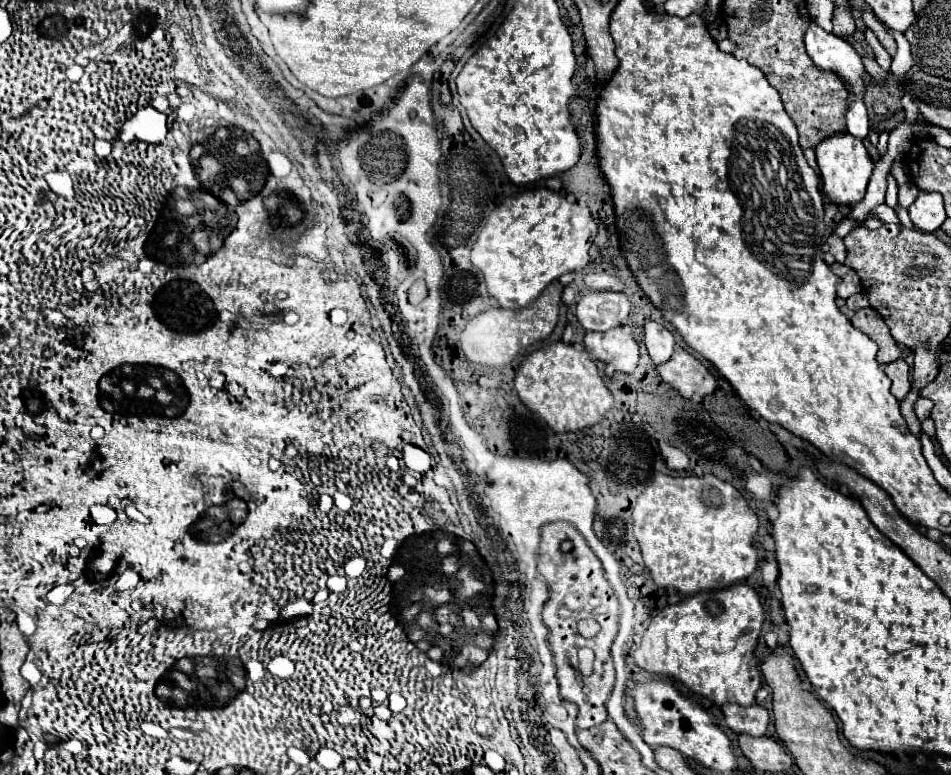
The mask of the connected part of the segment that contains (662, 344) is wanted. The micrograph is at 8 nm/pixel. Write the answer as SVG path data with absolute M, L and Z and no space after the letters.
M648 320L644 324L644 336L646 336L646 348L652 358L654 366L660 366L662 362L668 362L674 354L676 338L670 330L666 330L662 324Z

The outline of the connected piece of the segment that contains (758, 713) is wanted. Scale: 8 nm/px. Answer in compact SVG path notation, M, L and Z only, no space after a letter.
M728 702L728 704L722 706L722 712L724 712L724 720L726 720L726 724L732 732L750 734L750 736L756 736L756 738L766 734L766 728L768 728L768 722L770 722L766 708L762 708L758 704L744 708L744 706Z

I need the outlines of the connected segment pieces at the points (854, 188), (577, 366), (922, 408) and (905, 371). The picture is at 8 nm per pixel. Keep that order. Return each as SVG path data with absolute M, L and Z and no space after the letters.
M834 134L816 148L816 162L820 168L822 192L826 194L830 204L848 206L848 204L856 204L864 198L866 184L868 184L874 164L872 164L872 158L862 140L858 140L850 134Z
M564 342L548 344L526 354L516 370L514 388L520 400L546 420L554 432L574 432L592 426L600 422L614 404L614 398L590 354Z
M918 398L916 404L914 404L914 412L918 416L918 420L926 420L930 416L930 410L932 410L932 402L928 398Z
M900 358L886 364L884 372L892 380L892 394L898 400L904 400L904 396L910 392L910 366Z

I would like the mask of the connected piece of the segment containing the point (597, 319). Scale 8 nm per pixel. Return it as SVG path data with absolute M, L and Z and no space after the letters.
M588 292L576 306L576 318L584 330L610 330L622 326L632 310L630 300L618 292Z

